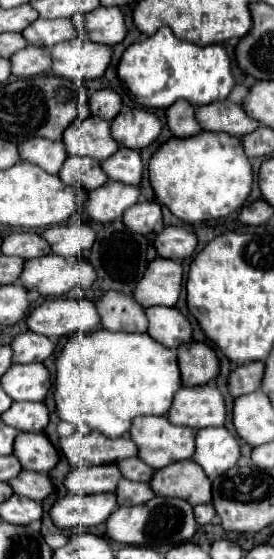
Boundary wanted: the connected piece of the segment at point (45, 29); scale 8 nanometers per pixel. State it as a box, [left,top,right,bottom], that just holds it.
[23,18,83,48]

